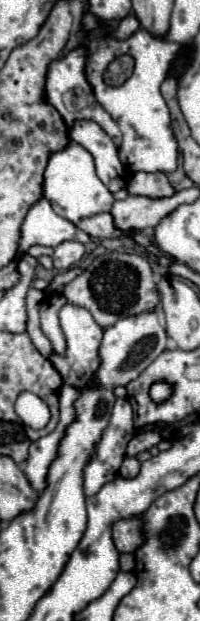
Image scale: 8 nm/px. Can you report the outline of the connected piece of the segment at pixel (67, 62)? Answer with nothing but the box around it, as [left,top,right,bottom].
[46,46,122,146]

